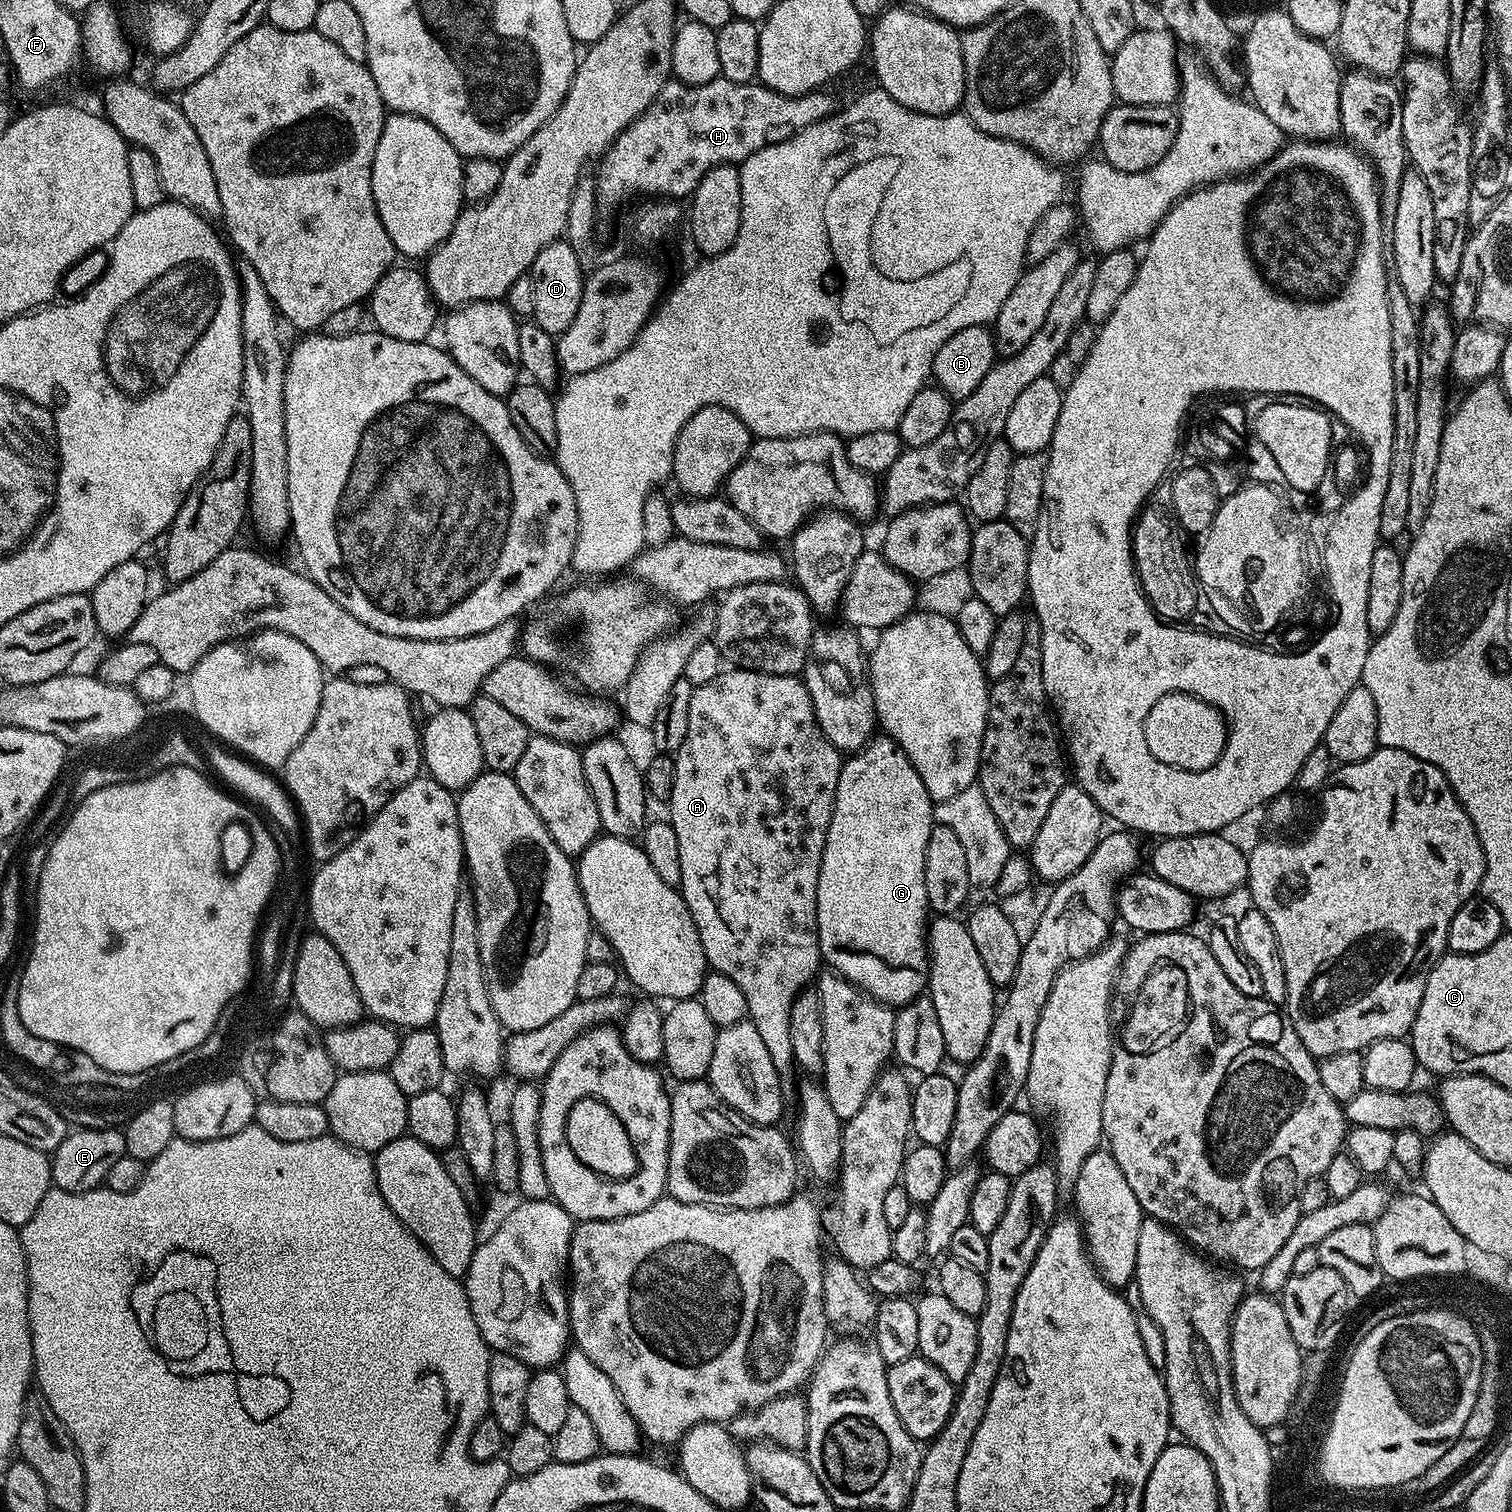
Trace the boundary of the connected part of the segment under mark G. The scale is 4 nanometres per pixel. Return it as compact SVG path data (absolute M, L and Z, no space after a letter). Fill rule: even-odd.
M887 734L877 735L868 741L859 752L849 755L843 761L836 787L836 801L832 807L832 817L828 823L828 833L824 843L824 853L818 874L818 894L816 895L816 929L820 935L820 955L829 969L835 970L845 980L852 981L871 999L885 1006L903 1006L910 1004L925 991L930 967L928 950L928 929L930 927L930 909L926 894L926 842L930 842L934 801L914 766L906 758L904 751Z

